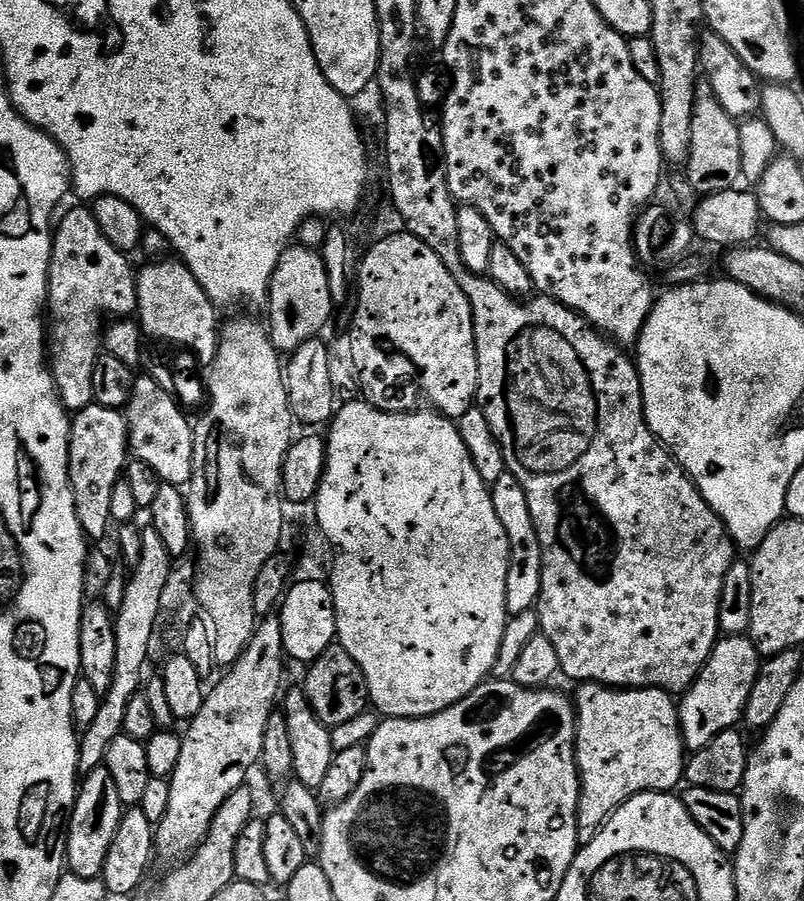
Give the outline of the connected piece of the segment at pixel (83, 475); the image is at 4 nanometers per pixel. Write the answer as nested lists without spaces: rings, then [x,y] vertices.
[[[94,402],[71,417],[68,426],[68,477],[74,494],[74,510],[78,510],[78,522],[89,541],[102,539],[108,527],[113,527],[110,498],[115,484],[128,467],[129,459],[128,419],[123,411]]]

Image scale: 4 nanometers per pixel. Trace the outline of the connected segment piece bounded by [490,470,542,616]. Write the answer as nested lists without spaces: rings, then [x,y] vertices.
[[[504,471],[498,482],[490,485],[494,511],[498,514],[498,522],[506,530],[506,538],[510,546],[508,573],[506,574],[506,610],[509,616],[517,616],[535,609],[536,599],[542,584],[542,562],[538,534],[534,530],[534,518],[530,518],[530,502],[526,502],[526,490],[522,490],[522,482],[509,471]]]

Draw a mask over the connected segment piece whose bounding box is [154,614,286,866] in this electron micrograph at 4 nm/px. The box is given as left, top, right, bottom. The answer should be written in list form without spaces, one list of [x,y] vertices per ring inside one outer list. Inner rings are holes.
[[[279,615],[263,617],[257,623],[256,632],[250,638],[246,650],[242,650],[242,658],[238,658],[238,662],[234,662],[223,673],[224,677],[213,688],[211,685],[202,702],[202,710],[198,710],[194,719],[187,721],[188,732],[183,733],[182,754],[170,777],[170,806],[166,806],[166,818],[162,818],[162,822],[154,828],[154,856],[157,861],[175,866],[187,860],[208,836],[214,814],[218,814],[222,802],[226,802],[234,790],[245,787],[247,780],[244,779],[247,778],[248,771],[261,763],[267,720],[277,707],[282,692],[280,683],[284,680],[284,660],[286,661],[286,653]]]

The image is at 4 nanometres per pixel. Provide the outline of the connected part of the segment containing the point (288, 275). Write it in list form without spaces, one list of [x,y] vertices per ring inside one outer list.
[[[299,246],[285,248],[282,258],[278,258],[278,266],[268,287],[266,311],[268,336],[281,354],[290,354],[298,350],[302,342],[310,342],[321,335],[320,331],[327,326],[332,316],[334,305],[326,278],[326,267],[317,249]]]

